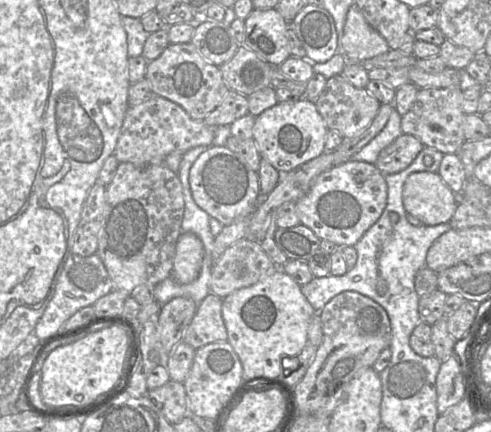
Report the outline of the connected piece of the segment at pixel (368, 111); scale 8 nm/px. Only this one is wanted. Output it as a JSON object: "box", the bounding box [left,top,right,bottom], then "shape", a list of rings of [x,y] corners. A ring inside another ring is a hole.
{"box":[315,73,381,139],"shape":[[[342,73],[327,80],[315,105],[328,130],[337,132],[344,139],[360,135],[371,124],[381,107],[381,103],[366,88],[354,87]]]}

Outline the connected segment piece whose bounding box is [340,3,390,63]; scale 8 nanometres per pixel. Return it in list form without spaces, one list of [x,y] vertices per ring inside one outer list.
[[[356,4],[350,6],[340,40],[340,52],[349,63],[361,63],[389,50],[386,40],[369,25]]]

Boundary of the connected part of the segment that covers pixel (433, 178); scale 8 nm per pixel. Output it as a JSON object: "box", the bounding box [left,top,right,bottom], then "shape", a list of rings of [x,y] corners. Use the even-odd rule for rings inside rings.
{"box":[402,173,457,226],"shape":[[[412,173],[403,186],[402,200],[405,211],[426,226],[449,223],[457,208],[455,193],[438,173]]]}

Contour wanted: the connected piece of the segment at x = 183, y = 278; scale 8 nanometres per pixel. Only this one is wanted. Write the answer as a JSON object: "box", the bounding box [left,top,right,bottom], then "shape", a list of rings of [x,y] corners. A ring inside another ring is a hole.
{"box":[171,233,204,284],"shape":[[[181,233],[176,242],[171,277],[180,284],[193,282],[204,257],[202,241],[193,233]]]}

